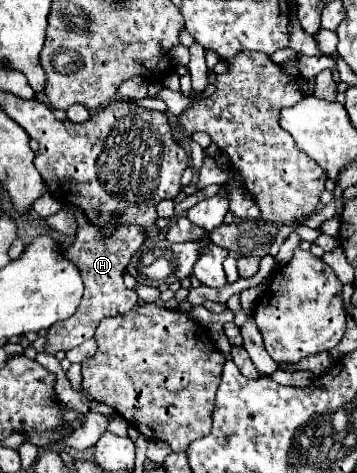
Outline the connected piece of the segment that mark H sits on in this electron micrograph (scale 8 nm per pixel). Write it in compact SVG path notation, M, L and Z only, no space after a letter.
M64 205L64 207L74 213L76 223L78 223L76 241L72 247L66 249L66 257L80 267L86 289L84 289L84 297L76 309L76 315L72 315L72 321L58 321L56 325L52 325L52 329L48 329L46 353L68 351L68 349L92 339L98 323L104 317L122 315L136 305L138 293L130 291L124 285L122 277L124 277L124 269L126 269L130 257L146 241L146 231L140 225L118 225L118 227L112 227L108 237L104 237L102 229L98 225L90 223L88 217L84 213L80 213L80 209L76 209L74 205Z

